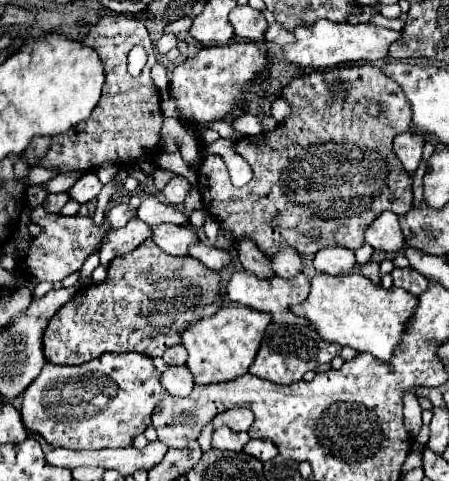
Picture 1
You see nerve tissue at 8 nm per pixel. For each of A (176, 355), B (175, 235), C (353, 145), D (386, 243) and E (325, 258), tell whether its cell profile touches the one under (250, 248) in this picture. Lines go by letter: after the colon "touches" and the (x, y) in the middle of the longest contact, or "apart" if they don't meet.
A: apart
B: apart
C: touches (255, 243)
D: apart
E: apart

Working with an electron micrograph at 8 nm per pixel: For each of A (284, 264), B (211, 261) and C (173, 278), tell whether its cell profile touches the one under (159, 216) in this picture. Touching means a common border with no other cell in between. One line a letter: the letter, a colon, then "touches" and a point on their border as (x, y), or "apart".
A: apart
B: apart
C: apart

